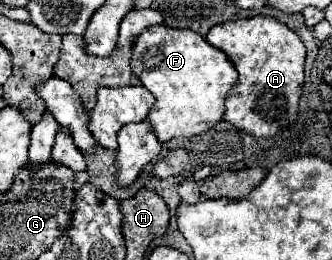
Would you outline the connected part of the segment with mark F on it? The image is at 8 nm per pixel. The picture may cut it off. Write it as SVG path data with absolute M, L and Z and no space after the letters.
M166 25L148 27L138 35L130 67L156 99L148 121L160 143L174 137L200 135L216 125L224 115L224 99L238 79L226 53L208 45L202 35L192 29L172 29Z

